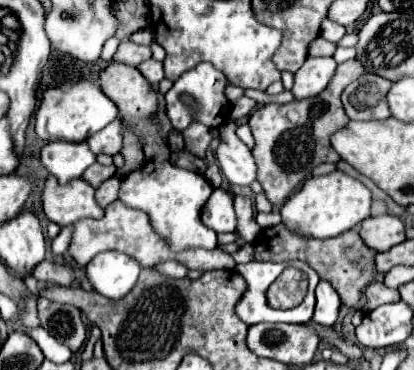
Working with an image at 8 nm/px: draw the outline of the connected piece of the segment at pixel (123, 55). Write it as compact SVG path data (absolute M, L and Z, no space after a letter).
M123 40L117 54L113 56L113 60L119 60L119 62L125 62L125 64L131 64L131 66L139 66L141 62L149 60L151 58L151 48L149 46L139 46L131 40Z

